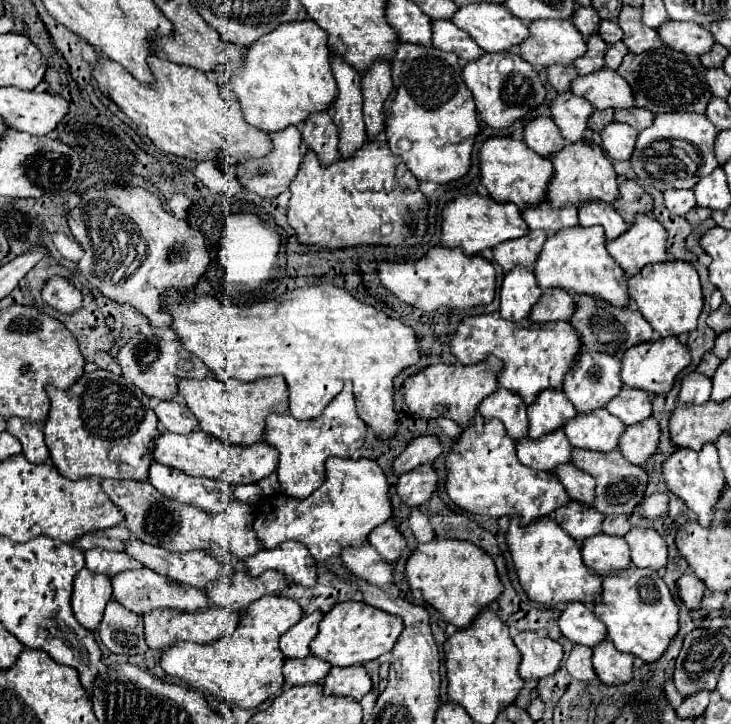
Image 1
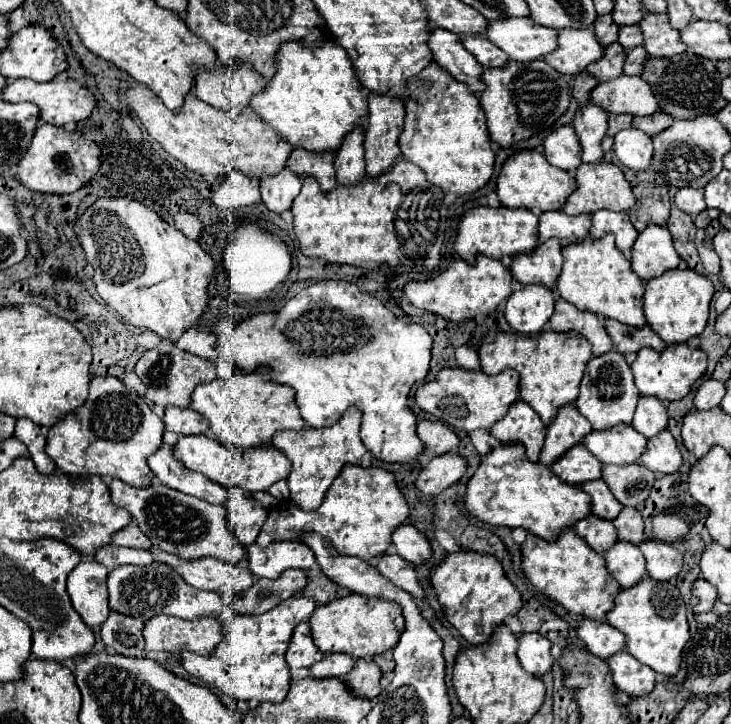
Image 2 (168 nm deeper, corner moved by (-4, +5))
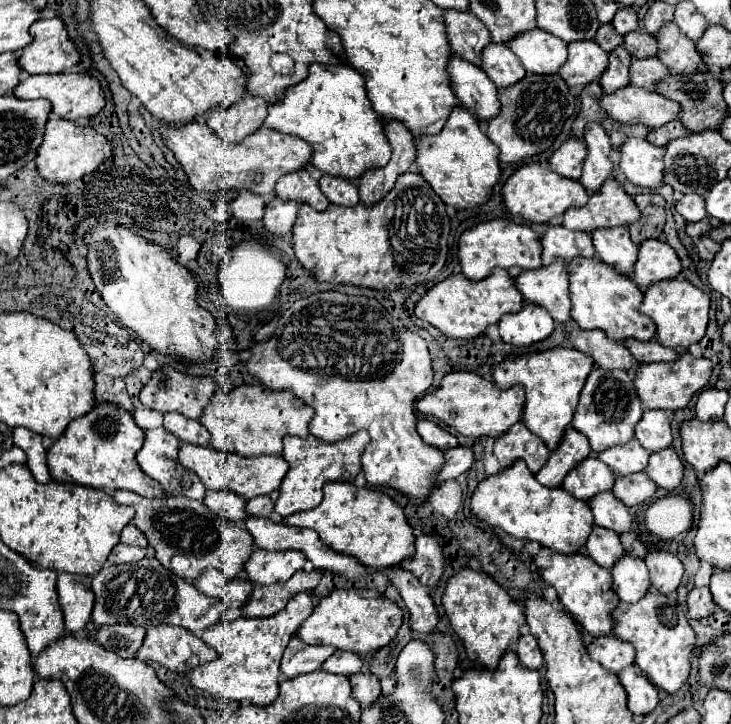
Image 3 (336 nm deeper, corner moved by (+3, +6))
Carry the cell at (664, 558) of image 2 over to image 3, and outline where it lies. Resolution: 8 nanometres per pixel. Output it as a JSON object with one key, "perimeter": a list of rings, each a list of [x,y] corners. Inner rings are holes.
{"perimeter":[[[648,551],[644,557],[648,571],[650,571],[650,583],[656,591],[670,595],[676,591],[682,579],[682,563],[680,559],[670,551]]]}

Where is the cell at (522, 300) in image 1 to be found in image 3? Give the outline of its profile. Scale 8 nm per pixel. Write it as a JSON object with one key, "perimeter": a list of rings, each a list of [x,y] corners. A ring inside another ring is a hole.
{"perimeter":[[[524,303],[518,313],[508,313],[500,319],[500,337],[516,347],[528,347],[546,339],[554,329],[554,319],[540,305]]]}

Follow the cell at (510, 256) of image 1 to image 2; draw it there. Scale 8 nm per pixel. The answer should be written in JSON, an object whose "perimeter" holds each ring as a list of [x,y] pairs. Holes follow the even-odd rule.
{"perimeter":[[[551,238],[537,246],[533,254],[521,254],[521,258],[513,258],[511,274],[521,284],[541,284],[555,292],[557,278],[561,274],[563,254],[559,240]]]}

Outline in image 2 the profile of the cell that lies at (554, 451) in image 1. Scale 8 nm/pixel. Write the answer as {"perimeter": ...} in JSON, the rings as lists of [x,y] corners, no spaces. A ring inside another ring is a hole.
{"perimeter":[[[581,444],[581,446],[575,446],[573,450],[569,450],[563,458],[559,458],[551,466],[551,470],[563,482],[573,484],[573,486],[581,486],[583,482],[599,480],[603,464],[593,454],[589,454],[589,450]]]}

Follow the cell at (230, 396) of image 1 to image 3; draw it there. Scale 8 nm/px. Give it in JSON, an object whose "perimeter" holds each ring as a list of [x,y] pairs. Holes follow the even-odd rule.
{"perimeter":[[[240,385],[226,395],[214,395],[198,421],[210,431],[210,443],[216,449],[252,457],[264,453],[280,453],[284,435],[306,437],[312,415],[314,411],[298,401],[294,393],[272,391],[264,385]]]}

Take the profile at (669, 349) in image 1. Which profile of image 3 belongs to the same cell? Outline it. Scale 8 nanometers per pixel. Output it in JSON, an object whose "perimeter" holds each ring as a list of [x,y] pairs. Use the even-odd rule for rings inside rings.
{"perimeter":[[[682,353],[674,363],[658,363],[658,365],[640,365],[634,387],[644,405],[644,409],[668,409],[676,411],[688,405],[690,397],[706,387],[712,373],[712,363],[704,357],[694,359],[690,353]]]}

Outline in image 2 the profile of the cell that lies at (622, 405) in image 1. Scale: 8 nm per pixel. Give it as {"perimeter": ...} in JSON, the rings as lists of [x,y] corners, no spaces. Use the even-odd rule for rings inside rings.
{"perimeter":[[[645,396],[639,398],[633,418],[633,428],[639,434],[643,434],[645,438],[653,438],[667,428],[667,422],[669,414],[665,402],[661,402],[659,398],[645,398]]]}

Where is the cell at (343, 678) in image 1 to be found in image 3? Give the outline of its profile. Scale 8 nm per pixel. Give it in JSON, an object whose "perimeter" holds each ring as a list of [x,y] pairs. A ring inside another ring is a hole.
{"perimeter":[[[354,673],[350,677],[350,683],[360,705],[370,705],[380,697],[380,681],[372,673]]]}

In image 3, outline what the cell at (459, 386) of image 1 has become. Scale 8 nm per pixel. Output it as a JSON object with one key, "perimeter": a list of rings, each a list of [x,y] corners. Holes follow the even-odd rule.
{"perimeter":[[[454,371],[444,375],[442,383],[436,389],[428,389],[424,397],[416,401],[416,409],[430,419],[438,419],[444,427],[454,429],[466,437],[498,437],[508,431],[510,425],[520,421],[522,405],[524,405],[524,389],[522,385],[514,385],[510,389],[498,389],[492,381],[480,377],[478,373]]]}

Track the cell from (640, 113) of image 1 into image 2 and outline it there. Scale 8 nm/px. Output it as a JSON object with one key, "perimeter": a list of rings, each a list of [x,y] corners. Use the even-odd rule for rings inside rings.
{"perimeter":[[[665,112],[653,114],[653,116],[643,116],[643,118],[635,118],[633,120],[633,126],[639,128],[641,132],[645,132],[647,136],[657,136],[665,128],[669,128],[671,124],[673,124],[673,118],[669,114],[665,114]]]}

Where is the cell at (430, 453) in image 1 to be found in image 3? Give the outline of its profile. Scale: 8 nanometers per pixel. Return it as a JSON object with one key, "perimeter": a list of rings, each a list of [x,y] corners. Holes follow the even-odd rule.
{"perimeter":[[[420,419],[418,425],[416,425],[416,431],[424,439],[424,443],[438,447],[440,451],[448,451],[448,449],[458,445],[458,439],[452,433],[444,431],[438,423],[434,423],[430,419]]]}

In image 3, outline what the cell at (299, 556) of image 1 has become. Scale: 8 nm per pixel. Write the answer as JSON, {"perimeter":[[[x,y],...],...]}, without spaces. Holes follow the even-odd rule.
{"perimeter":[[[254,549],[250,559],[244,565],[246,577],[258,585],[284,583],[292,573],[300,571],[306,563],[306,557],[298,551],[264,551]]]}

